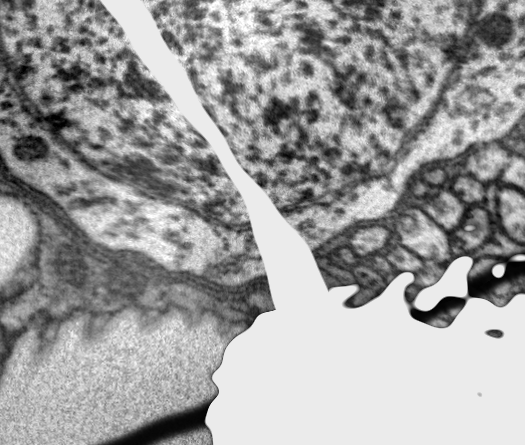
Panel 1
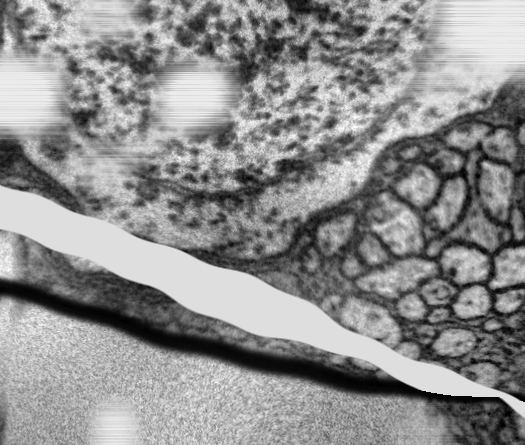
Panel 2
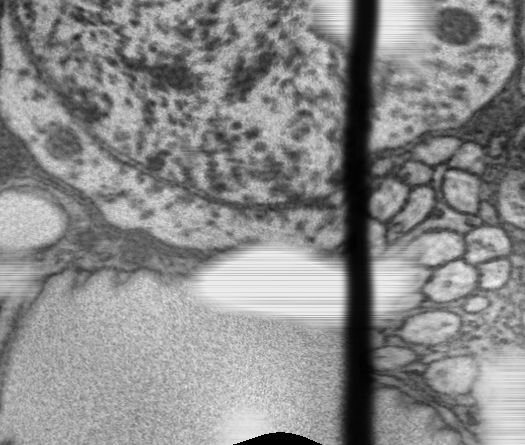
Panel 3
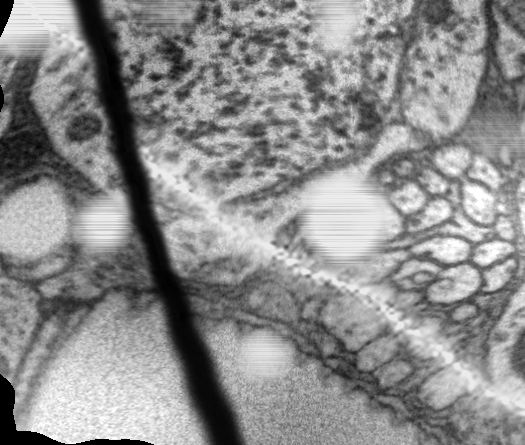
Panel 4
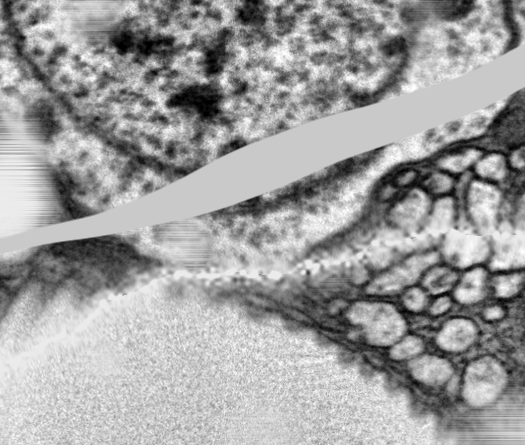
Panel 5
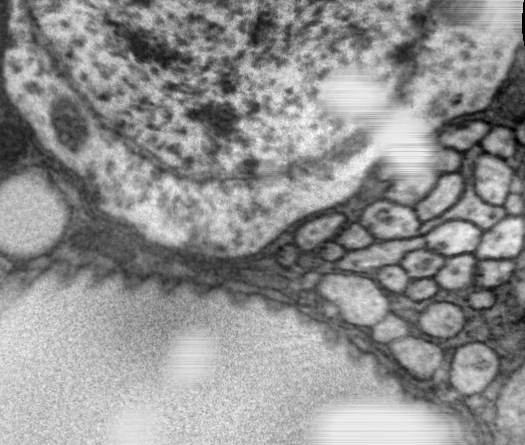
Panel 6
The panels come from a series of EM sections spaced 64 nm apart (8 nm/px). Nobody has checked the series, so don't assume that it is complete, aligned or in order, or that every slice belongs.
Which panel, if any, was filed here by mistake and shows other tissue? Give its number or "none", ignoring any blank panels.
none

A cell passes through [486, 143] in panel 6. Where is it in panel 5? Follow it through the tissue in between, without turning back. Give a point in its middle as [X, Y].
[495, 168]

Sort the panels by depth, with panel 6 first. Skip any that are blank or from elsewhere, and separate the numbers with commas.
6, 5, 2, 3, 1, 4

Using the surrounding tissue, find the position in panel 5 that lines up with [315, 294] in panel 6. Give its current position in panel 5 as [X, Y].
[339, 319]

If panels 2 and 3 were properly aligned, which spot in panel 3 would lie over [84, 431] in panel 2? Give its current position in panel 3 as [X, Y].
[92, 432]

